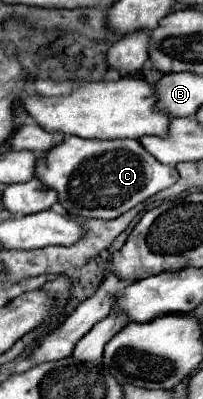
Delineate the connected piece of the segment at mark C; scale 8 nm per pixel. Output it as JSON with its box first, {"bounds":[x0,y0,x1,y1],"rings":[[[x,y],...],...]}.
{"bounds":[36,135,178,219],"rings":[[[66,135],[66,139],[52,147],[48,153],[42,153],[36,163],[36,177],[44,181],[50,189],[58,193],[60,203],[64,209],[82,219],[116,219],[128,209],[136,207],[138,203],[146,201],[148,197],[156,195],[158,191],[174,185],[178,181],[178,171],[172,165],[162,165],[156,161],[142,145],[134,139],[112,139],[112,141],[100,141],[100,139],[82,139],[74,135]]]}

